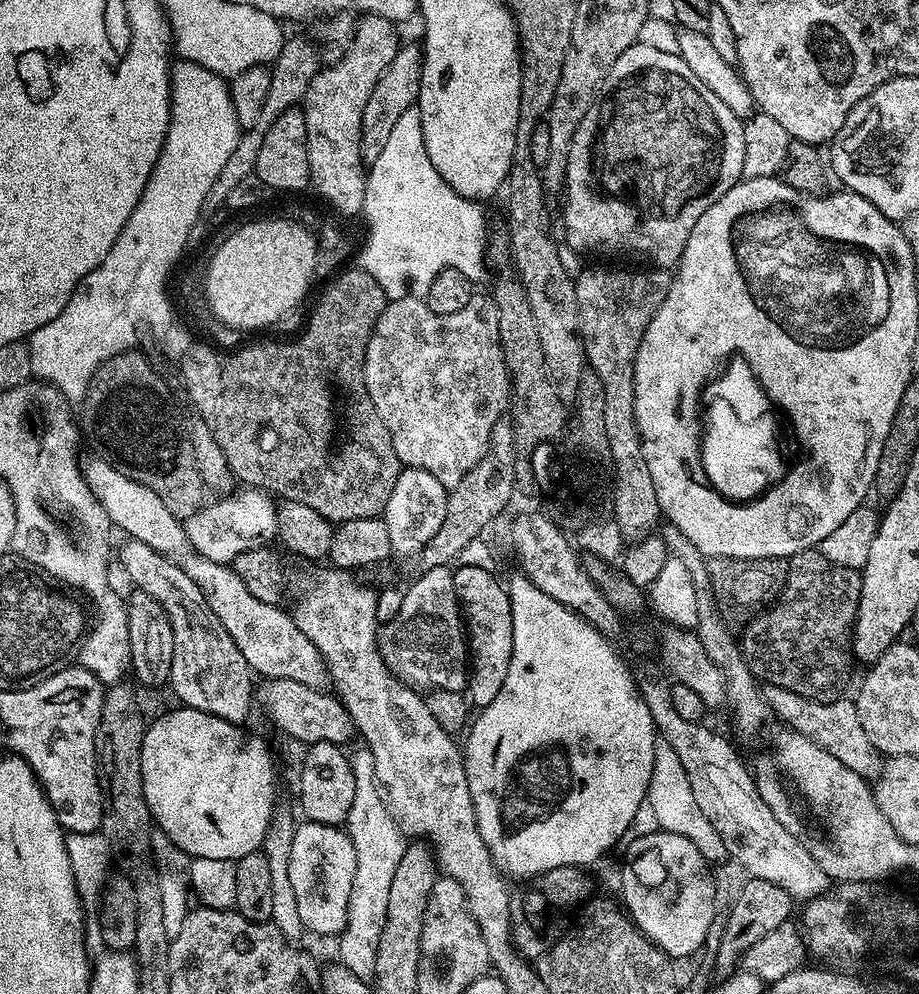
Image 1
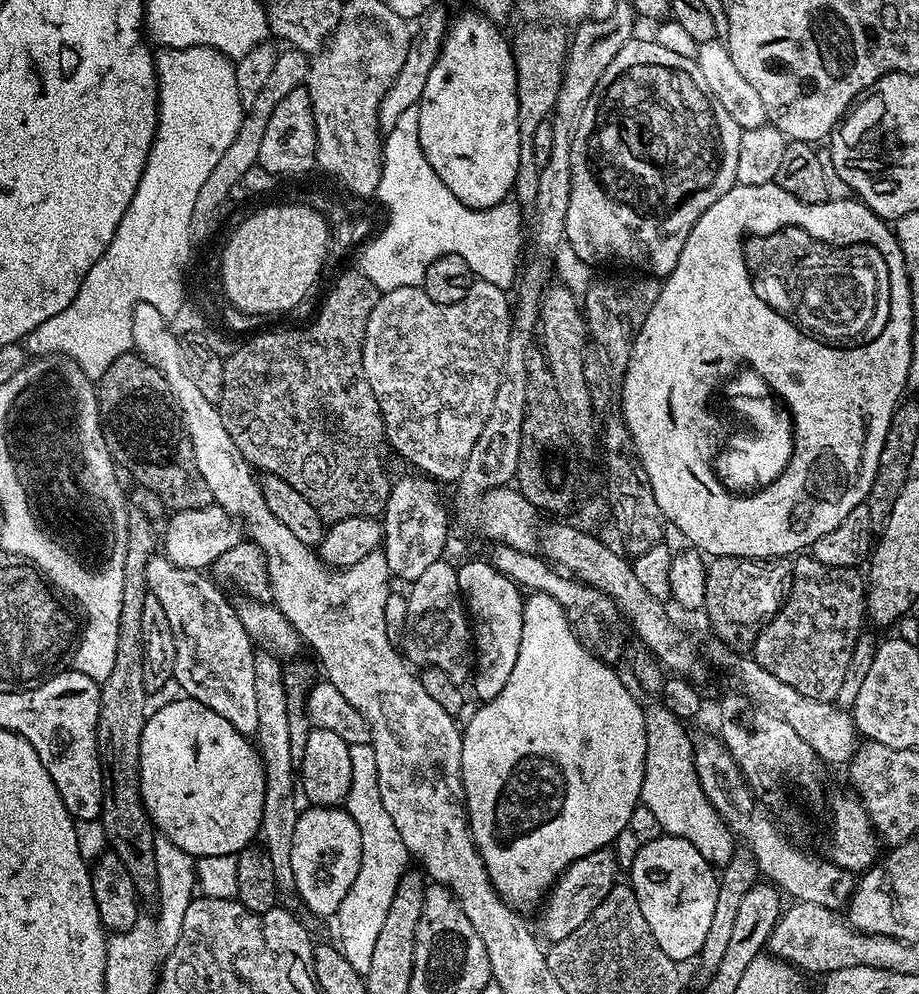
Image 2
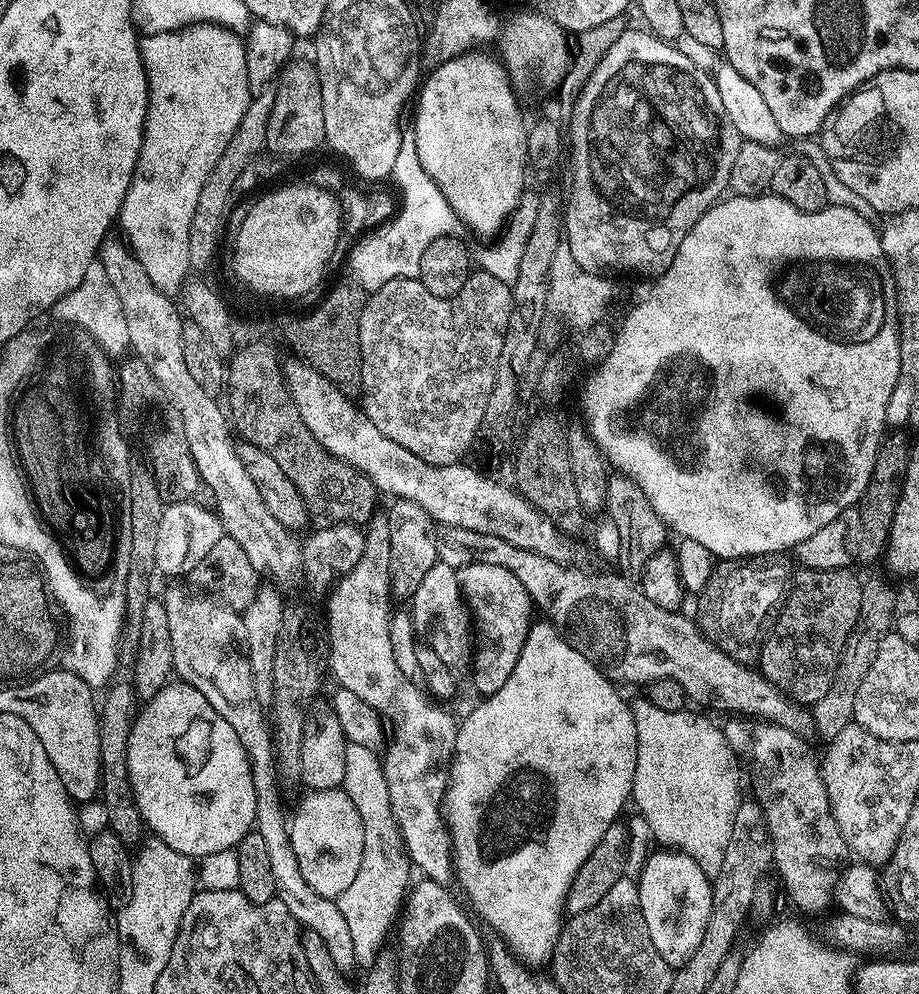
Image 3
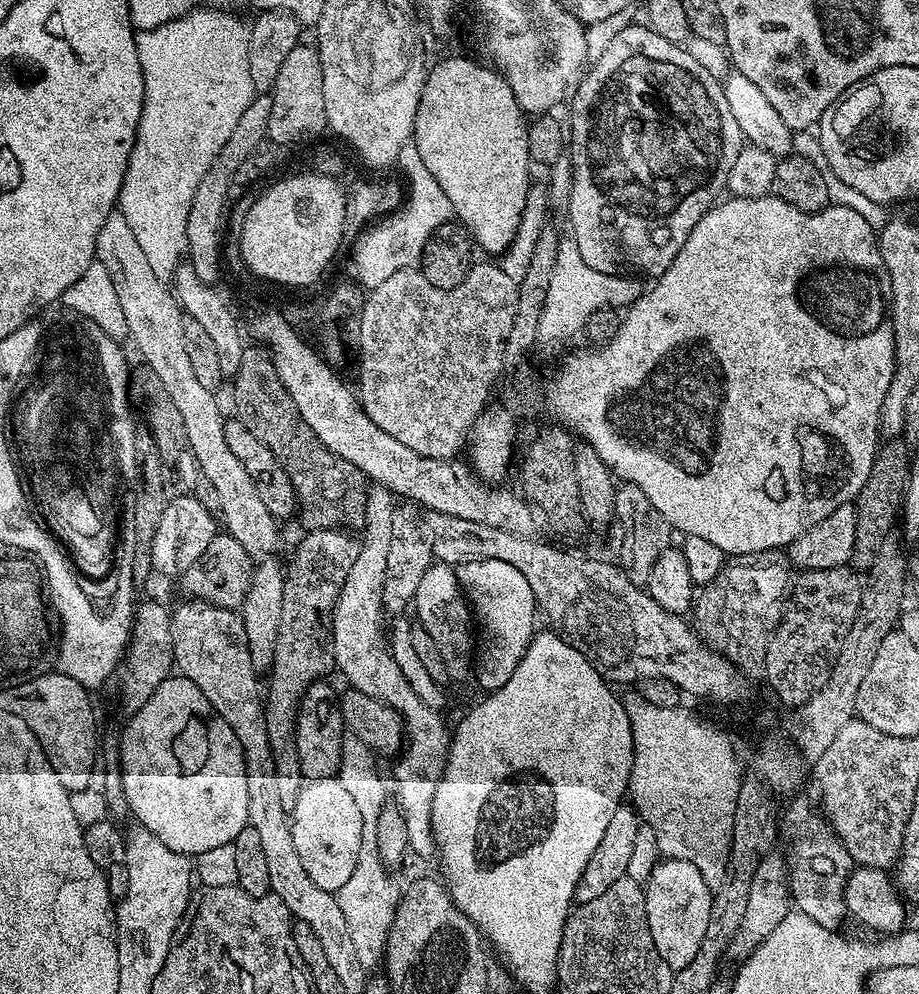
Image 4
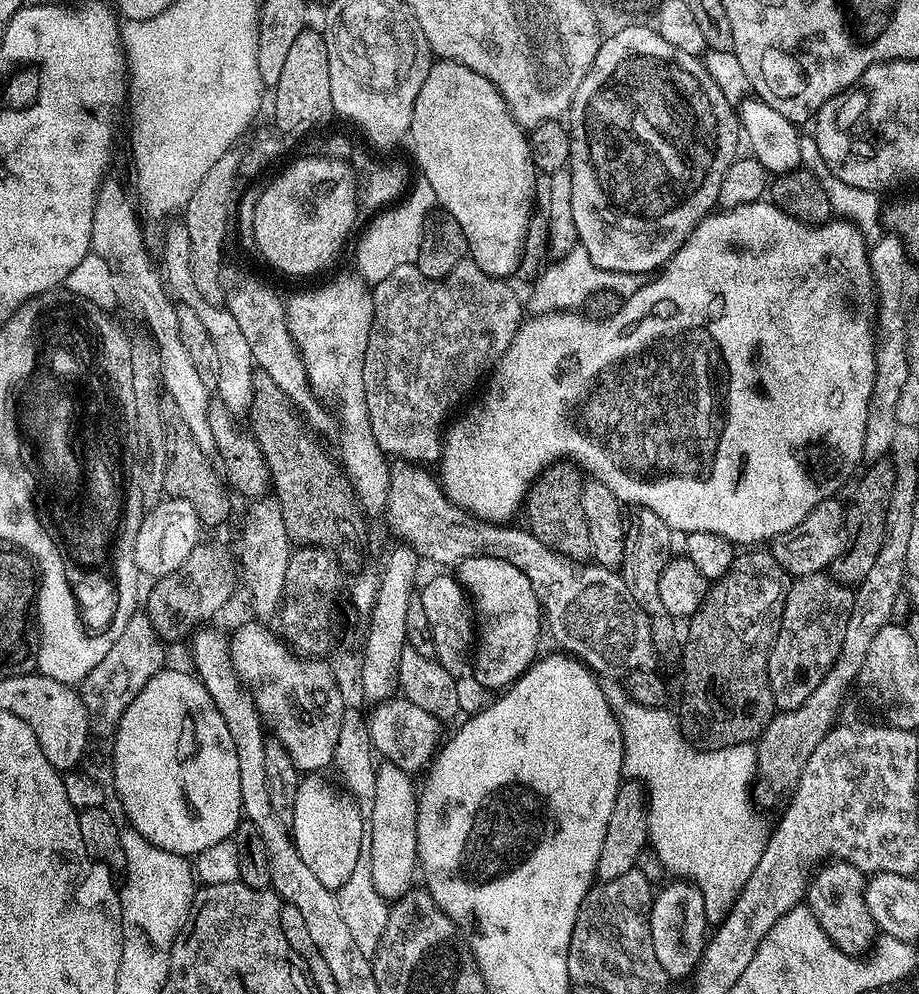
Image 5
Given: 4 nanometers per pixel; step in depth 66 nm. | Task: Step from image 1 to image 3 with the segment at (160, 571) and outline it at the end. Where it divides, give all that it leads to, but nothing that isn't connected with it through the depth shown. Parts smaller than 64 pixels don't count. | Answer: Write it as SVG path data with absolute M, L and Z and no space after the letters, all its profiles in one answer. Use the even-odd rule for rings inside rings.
M184 582L169 584L172 585L162 593L162 599L166 606L166 622L170 622L170 646L174 646L172 666L175 675L183 683L194 686L194 690L199 690L206 702L210 702L210 706L214 706L214 710L218 710L218 714L222 714L222 718L234 726L234 734L238 734L238 742L242 742L246 750L252 764L256 794L254 831L266 838L270 867L276 883L276 899L287 906L290 914L294 914L301 929L322 937L330 958L339 969L348 970L348 967L356 964L356 959L346 918L342 918L342 910L338 910L335 900L322 898L314 894L310 886L306 886L306 880L298 870L298 860L294 858L294 846L288 833L290 826L286 821L286 812L284 816L280 806L280 790L276 786L278 767L274 738L266 721L265 709L261 708L254 694L254 674L250 674L243 615L237 609L229 608L215 595L207 596L196 588L187 588Z

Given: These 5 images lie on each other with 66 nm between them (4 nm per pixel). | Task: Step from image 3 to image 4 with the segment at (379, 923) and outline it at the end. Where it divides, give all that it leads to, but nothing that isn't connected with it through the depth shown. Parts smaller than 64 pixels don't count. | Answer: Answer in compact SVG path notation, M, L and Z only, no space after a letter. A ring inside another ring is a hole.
M351 734L345 735L338 779L354 798L358 810L362 810L362 847L358 849L358 862L354 865L354 874L350 874L348 881L334 895L342 915L346 918L346 927L350 929L350 938L354 941L354 954L366 970L381 967L388 945L390 926L394 922L402 891L401 885L398 886L392 881L393 873L378 854L376 814L389 807L390 788L375 759L377 760L377 757L372 749L366 746L366 742Z

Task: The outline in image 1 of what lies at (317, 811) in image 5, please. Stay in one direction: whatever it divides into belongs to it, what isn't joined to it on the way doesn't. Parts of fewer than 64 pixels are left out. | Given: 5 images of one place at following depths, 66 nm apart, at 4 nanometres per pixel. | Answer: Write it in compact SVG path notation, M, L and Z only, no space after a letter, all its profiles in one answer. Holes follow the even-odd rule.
M310 819L297 823L294 842L290 846L290 886L298 902L298 918L305 929L316 936L339 937L346 926L350 890L354 882L356 855L347 831L334 824L319 824Z

